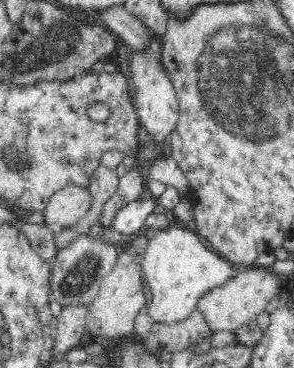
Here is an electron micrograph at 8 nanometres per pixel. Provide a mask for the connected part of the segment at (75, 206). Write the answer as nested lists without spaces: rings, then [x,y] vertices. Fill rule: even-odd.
[[[71,181],[58,189],[48,201],[44,210],[45,222],[56,228],[76,224],[96,201],[88,184]]]

